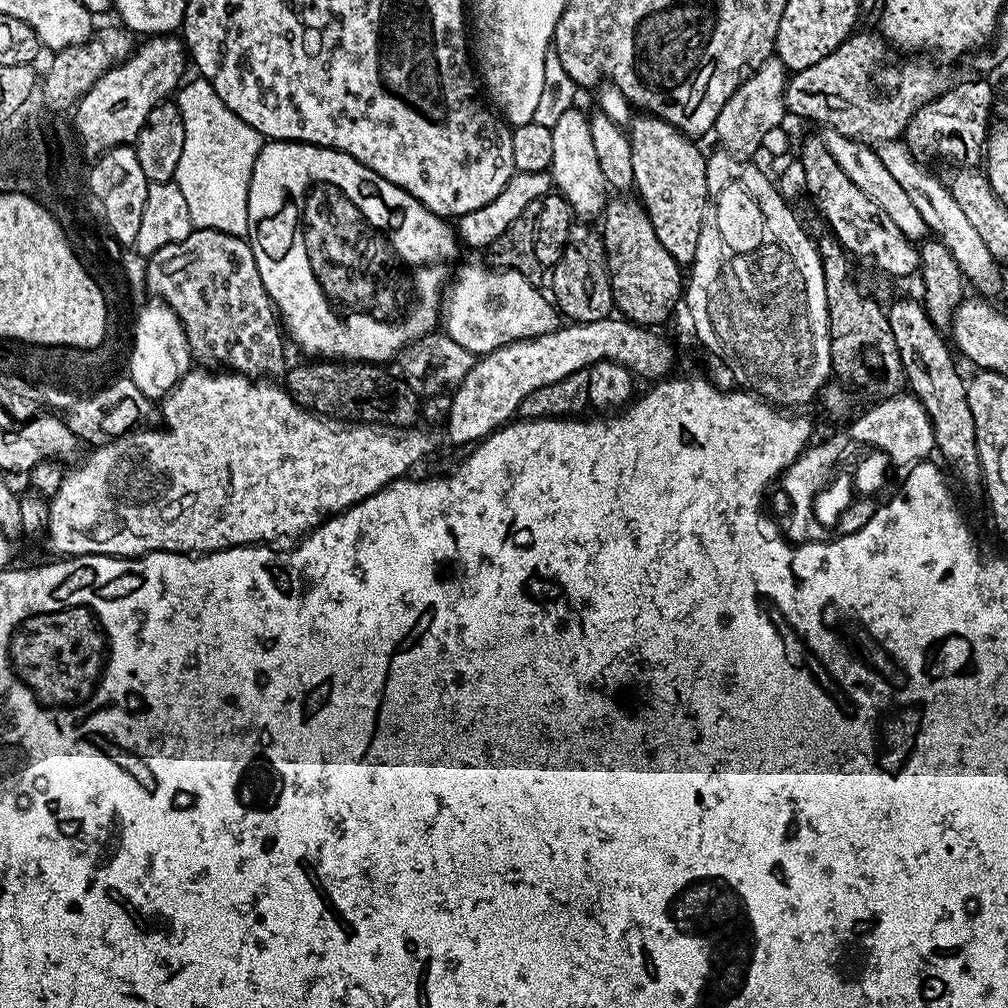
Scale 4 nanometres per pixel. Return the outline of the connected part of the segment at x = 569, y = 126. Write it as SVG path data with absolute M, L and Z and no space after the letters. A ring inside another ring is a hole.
M574 106L570 110L566 110L566 114L562 114L558 118L558 122L554 122L550 127L554 142L550 175L555 191L567 198L577 217L599 217L603 213L604 205L610 199L610 189L602 178L602 169L598 167L594 142L590 139L588 116L580 113L579 107Z

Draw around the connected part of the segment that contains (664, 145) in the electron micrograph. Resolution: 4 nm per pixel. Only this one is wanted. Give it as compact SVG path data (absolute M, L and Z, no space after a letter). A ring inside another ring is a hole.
M647 114L633 115L632 123L626 129L632 147L634 158L634 178L632 183L638 193L638 199L648 211L650 222L654 226L654 234L658 234L658 242L670 250L670 254L681 266L691 265L696 247L698 246L698 234L704 225L704 213L708 202L708 161L705 153L700 153L700 148L695 139L685 136L670 122L666 122L657 116Z

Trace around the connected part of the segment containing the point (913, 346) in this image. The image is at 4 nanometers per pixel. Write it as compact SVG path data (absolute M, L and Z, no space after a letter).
M919 299L896 300L892 305L887 305L886 311L894 342L898 342L898 358L904 367L907 387L929 414L936 439L935 451L948 459L947 467L952 467L966 483L979 485L982 479L974 417L967 402L966 380L956 373L949 341L940 337L943 336L941 329L936 328L927 316L927 310Z

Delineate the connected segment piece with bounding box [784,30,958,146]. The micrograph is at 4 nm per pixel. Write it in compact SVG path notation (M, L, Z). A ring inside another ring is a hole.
M860 31L848 36L821 61L793 73L787 79L784 105L791 115L818 122L843 137L876 146L884 141L901 139L915 112L954 89L958 78L946 67L936 64L928 57L931 55L920 54L901 66L898 86L886 91L881 100L872 85L872 75L877 68L887 64L890 46L881 33Z

